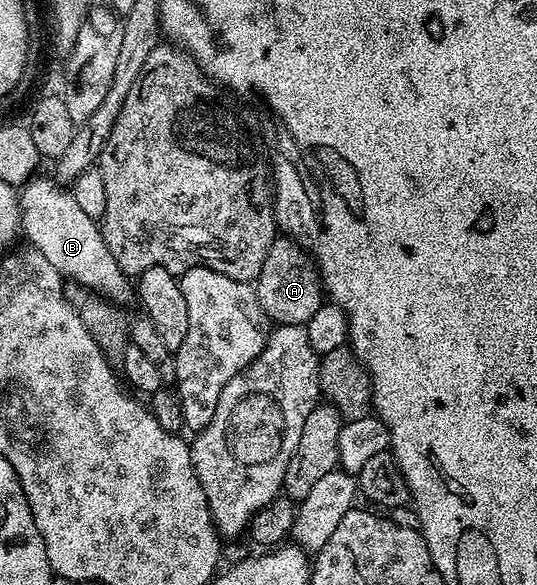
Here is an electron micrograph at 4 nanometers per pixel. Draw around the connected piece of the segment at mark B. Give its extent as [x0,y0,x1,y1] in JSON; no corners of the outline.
[18,177,134,304]

